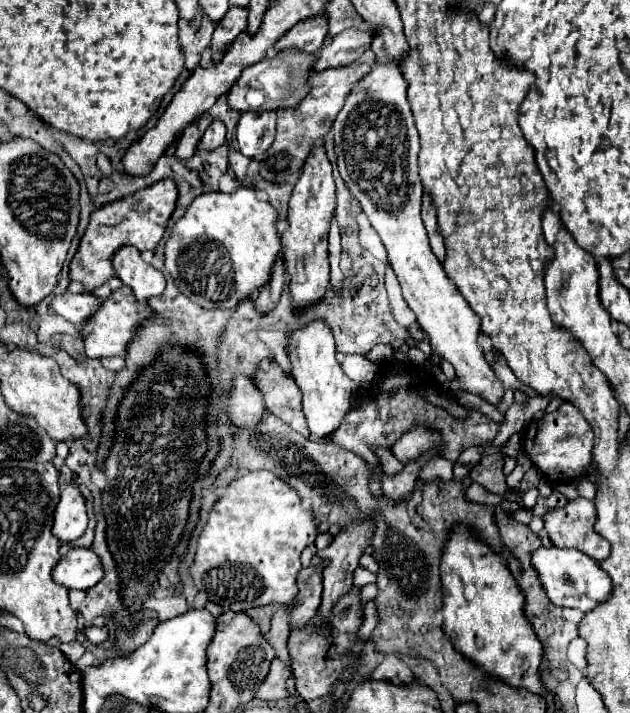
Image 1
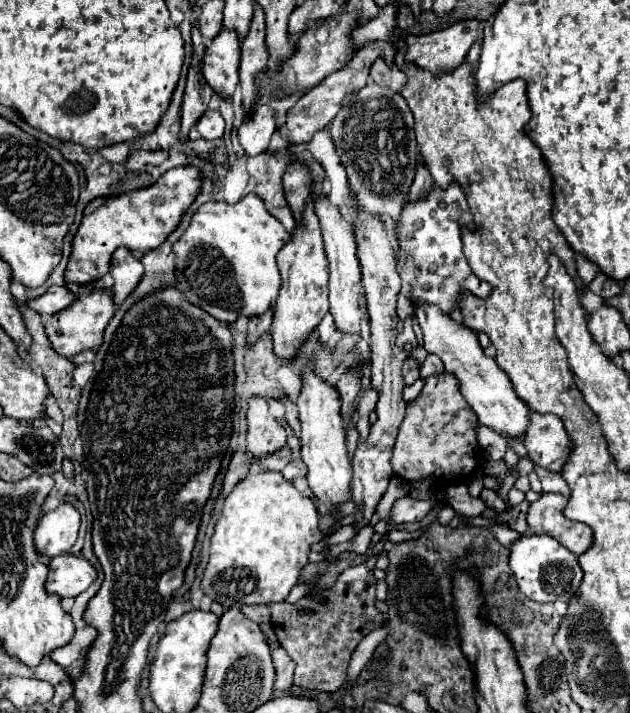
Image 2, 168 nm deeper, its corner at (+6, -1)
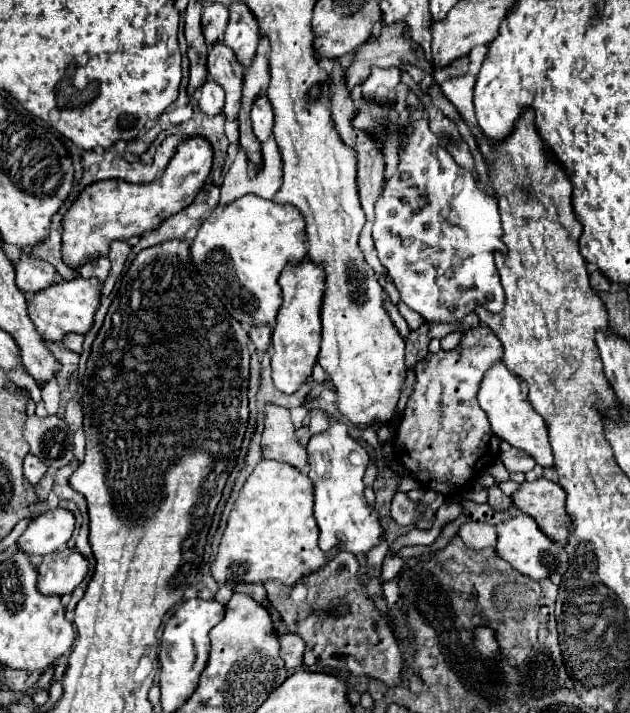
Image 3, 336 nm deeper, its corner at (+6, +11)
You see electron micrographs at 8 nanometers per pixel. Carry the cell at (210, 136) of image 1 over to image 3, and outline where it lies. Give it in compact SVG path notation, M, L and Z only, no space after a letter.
M208 78L206 84L200 88L198 104L200 104L200 110L204 114L210 114L210 116L220 114L222 112L222 104L224 104L224 90L218 84L214 84L212 78Z

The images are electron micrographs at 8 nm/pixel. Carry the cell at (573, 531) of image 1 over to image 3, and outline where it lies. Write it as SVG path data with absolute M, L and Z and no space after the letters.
M538 478L534 482L522 482L510 496L514 506L532 516L538 528L556 542L566 542L570 534L570 518L566 512L566 492L556 482Z

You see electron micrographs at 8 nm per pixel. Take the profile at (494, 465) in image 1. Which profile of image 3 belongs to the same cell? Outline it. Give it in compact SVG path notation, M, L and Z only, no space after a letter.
M496 486L494 490L488 492L488 504L494 508L494 512L506 512L510 510L512 500L506 494L502 494L502 490Z

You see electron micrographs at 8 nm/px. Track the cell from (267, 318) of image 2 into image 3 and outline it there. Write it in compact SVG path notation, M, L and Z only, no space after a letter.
M252 326L250 328L250 340L252 340L252 344L254 344L254 348L258 352L266 352L268 350L270 332L272 332L272 328L268 328L268 326Z

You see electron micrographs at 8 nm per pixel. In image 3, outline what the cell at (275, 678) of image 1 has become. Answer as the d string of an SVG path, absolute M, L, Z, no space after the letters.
M284 634L280 636L280 656L286 662L286 668L292 672L298 666L302 666L304 656L304 640L298 634Z

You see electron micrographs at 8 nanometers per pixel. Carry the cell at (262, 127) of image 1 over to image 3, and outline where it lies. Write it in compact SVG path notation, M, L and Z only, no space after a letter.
M260 96L252 106L252 128L260 142L268 140L274 126L274 112L268 96Z

